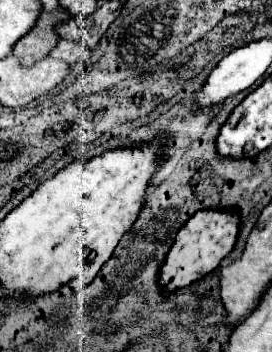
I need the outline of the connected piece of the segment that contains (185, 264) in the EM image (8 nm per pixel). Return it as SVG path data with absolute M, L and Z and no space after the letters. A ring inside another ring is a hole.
M205 209L195 213L177 233L173 247L169 249L167 259L163 261L159 269L159 287L163 289L163 295L173 293L175 289L187 287L211 271L215 271L223 257L229 255L233 245L237 243L237 231L239 231L239 217L235 217L235 209L231 211L215 211Z

